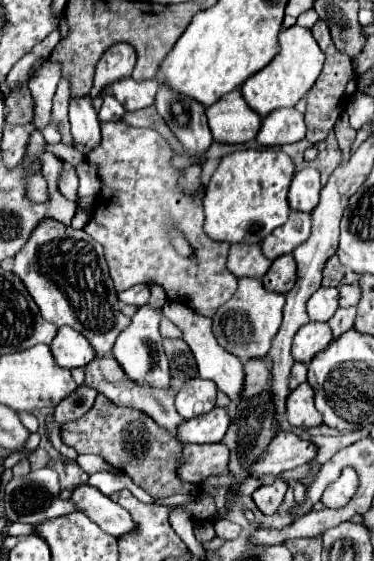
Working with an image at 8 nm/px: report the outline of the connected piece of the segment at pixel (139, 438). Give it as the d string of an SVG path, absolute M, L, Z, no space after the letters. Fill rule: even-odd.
M97 395L93 407L79 419L63 427L61 439L77 453L93 453L107 463L127 473L135 485L145 489L151 497L169 497L175 493L189 493L197 485L185 483L175 475L181 443L167 429L159 427L147 413L133 407L119 407L105 395Z

